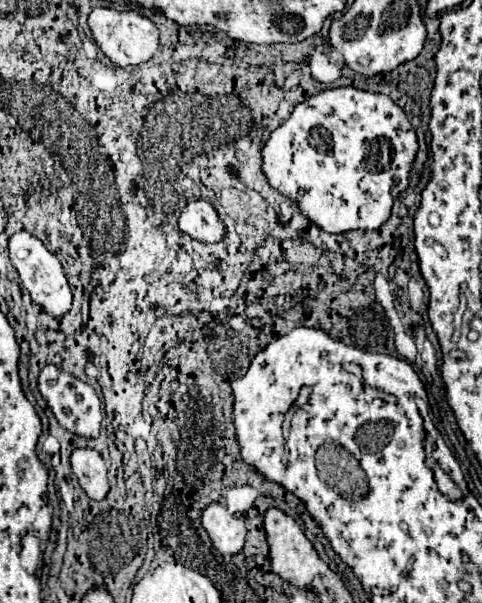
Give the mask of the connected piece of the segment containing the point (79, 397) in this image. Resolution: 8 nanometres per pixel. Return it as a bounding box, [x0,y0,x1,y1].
[39,364,103,438]

